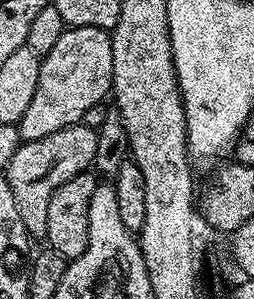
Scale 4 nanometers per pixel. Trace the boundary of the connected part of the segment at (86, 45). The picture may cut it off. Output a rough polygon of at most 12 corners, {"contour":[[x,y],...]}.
{"contour":[[65,28],[43,54],[21,142],[79,125],[112,91],[112,34]]}

